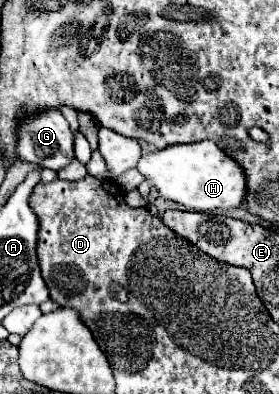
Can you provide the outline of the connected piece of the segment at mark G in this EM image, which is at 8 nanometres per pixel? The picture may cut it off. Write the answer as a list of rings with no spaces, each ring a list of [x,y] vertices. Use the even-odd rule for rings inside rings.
[[[42,109],[42,113],[34,113],[32,119],[22,117],[22,123],[18,123],[18,141],[16,141],[16,155],[28,163],[38,163],[48,169],[62,169],[72,159],[72,131],[68,127],[68,121],[62,117],[58,109]]]

